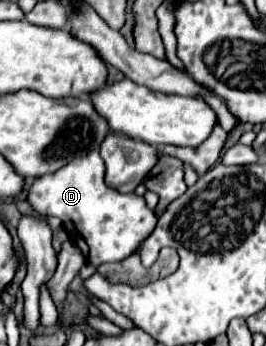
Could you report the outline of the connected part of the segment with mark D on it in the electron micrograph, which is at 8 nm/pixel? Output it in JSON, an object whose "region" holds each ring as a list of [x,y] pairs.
{"region":[[[91,151],[87,157],[73,159],[67,167],[35,179],[27,197],[35,211],[59,217],[63,227],[75,227],[75,242],[93,267],[127,259],[155,229],[155,213],[145,205],[145,199],[107,187],[103,173],[105,165],[99,151]]]}

